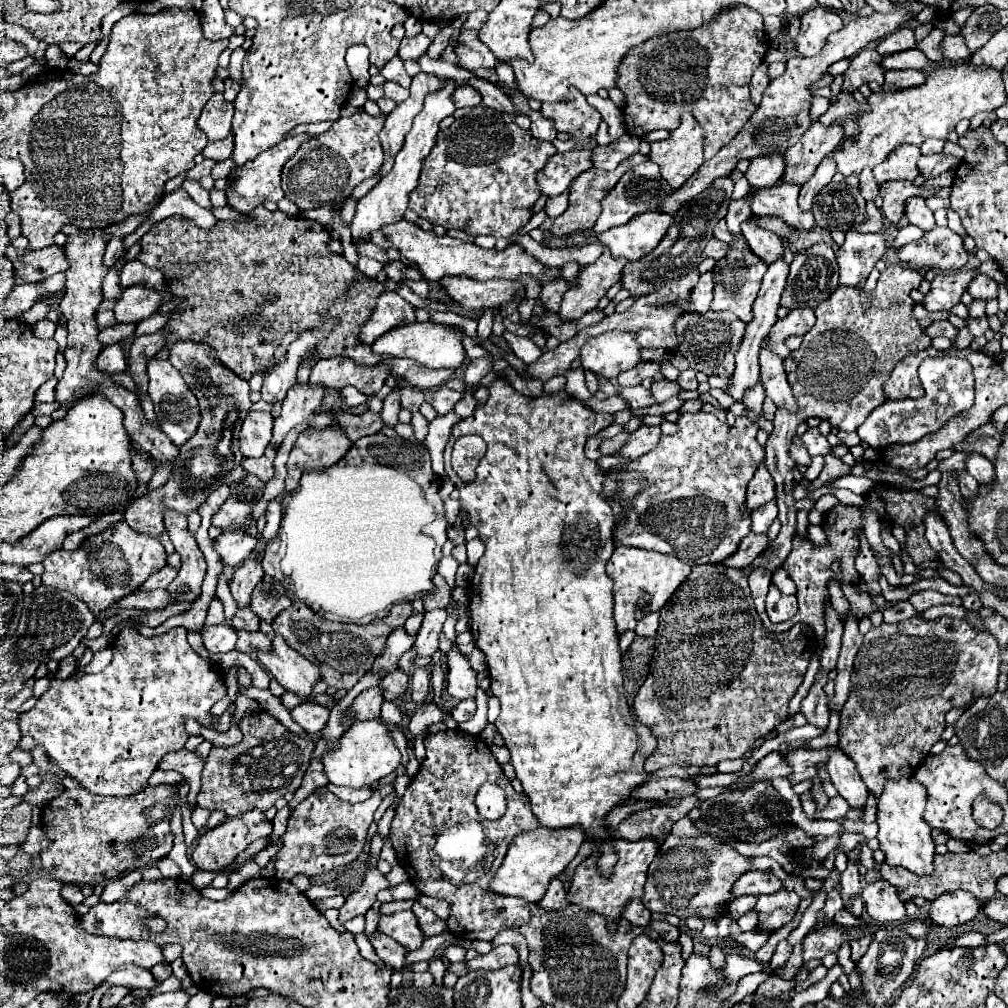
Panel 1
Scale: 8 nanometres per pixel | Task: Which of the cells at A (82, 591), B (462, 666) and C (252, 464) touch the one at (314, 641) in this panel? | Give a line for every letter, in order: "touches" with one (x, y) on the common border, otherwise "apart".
A: apart
B: apart
C: apart

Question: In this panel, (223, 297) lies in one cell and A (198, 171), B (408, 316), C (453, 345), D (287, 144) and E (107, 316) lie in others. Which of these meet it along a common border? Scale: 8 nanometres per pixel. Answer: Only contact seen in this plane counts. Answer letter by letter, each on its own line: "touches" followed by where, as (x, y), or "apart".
A: apart
B: touches (368, 319)
C: touches (381, 353)
D: touches (254, 208)
E: apart

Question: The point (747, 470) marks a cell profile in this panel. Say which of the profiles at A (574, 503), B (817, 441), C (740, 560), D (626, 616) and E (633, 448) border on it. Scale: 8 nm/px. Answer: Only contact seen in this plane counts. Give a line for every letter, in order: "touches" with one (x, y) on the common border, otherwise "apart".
A: touches (611, 509)
B: apart
C: touches (737, 550)
D: touches (658, 552)
E: touches (649, 450)

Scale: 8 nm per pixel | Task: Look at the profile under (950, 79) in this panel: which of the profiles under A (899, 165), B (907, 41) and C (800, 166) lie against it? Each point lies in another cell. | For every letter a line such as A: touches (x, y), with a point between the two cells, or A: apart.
A: touches (893, 150)
B: apart
C: touches (839, 146)

